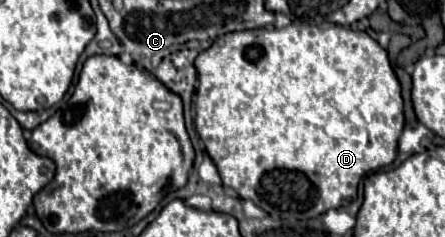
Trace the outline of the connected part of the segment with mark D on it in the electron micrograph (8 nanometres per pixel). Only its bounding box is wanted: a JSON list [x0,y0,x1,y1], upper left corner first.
[194,24,404,218]

